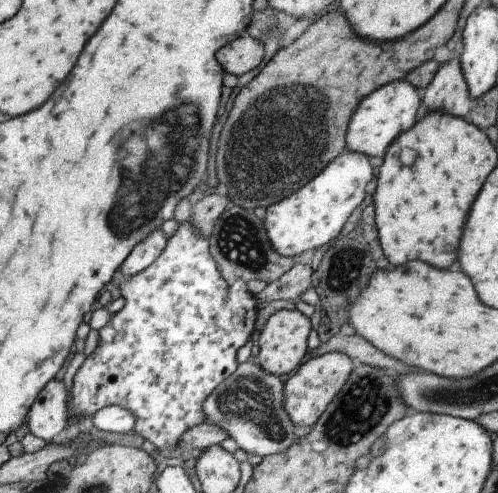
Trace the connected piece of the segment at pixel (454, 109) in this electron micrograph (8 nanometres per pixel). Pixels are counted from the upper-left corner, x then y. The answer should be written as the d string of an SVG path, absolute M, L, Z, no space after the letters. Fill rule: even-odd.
M460 56L442 63L424 92L422 102L426 112L446 112L466 118L475 104L460 68Z

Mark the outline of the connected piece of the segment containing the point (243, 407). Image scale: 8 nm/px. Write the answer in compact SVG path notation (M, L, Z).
M246 361L206 400L204 410L208 414L208 422L228 430L239 448L247 453L267 457L288 452L298 436L294 432L296 424L284 406L286 384L288 380L284 382L282 376L268 372L260 364Z

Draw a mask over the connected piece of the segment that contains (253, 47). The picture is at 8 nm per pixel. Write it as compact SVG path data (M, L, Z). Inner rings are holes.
M244 36L244 38L238 38L238 42L232 42L230 46L226 46L220 58L228 72L238 77L244 76L246 72L252 72L258 66L262 66L266 58L266 46L260 40L256 40L256 37Z

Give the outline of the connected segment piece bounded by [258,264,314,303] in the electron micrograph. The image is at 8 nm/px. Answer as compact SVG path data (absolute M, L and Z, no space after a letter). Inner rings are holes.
M296 264L288 274L284 274L274 284L269 284L266 290L259 295L259 302L274 302L274 300L287 300L296 302L312 286L313 266Z

